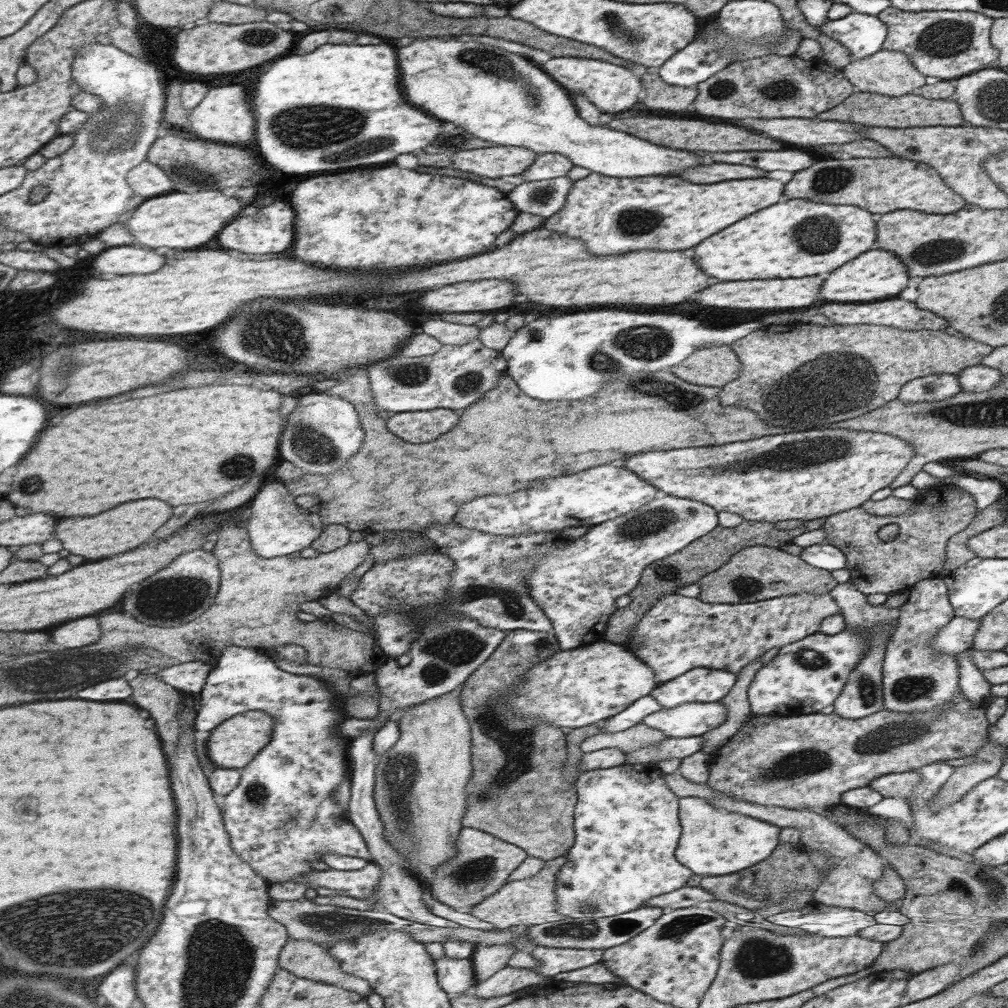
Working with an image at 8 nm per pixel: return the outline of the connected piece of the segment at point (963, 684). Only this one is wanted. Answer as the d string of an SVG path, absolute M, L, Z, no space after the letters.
M972 650L959 653L956 658L960 662L960 688L964 693L965 698L970 699L975 706L983 706L983 702L991 696L991 685L982 677L979 669L974 665L970 656Z

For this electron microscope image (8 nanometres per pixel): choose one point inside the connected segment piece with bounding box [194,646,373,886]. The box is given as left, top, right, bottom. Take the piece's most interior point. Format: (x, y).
(283, 817)

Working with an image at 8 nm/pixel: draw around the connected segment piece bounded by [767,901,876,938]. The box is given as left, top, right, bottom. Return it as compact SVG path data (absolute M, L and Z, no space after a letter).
M813 901L800 910L774 914L767 920L780 926L799 927L808 934L826 938L856 936L860 930L876 923L875 918L864 911Z

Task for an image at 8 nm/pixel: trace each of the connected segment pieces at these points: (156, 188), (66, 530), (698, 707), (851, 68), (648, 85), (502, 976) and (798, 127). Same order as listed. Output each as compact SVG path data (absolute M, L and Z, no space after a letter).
M151 161L144 162L134 169L129 180L135 192L146 200L166 195L166 192L174 190L175 186L172 178Z
M146 498L128 502L92 518L66 518L56 528L56 538L64 542L65 549L83 556L86 561L100 561L138 549L147 544L172 518L172 506L160 498Z
M686 702L662 708L644 716L646 726L661 730L670 738L701 736L726 720L726 705L718 702Z
M884 47L866 59L852 60L842 69L855 85L856 91L873 92L889 97L903 97L926 85L926 75L920 73L912 58L904 51L888 50Z
M645 73L642 78L644 78L644 90L646 90L644 104L648 108L668 110L668 112L686 112L696 98L697 85L674 86L664 82L658 73Z
M508 966L499 970L488 980L472 985L468 993L482 998L506 996L506 994L513 994L516 990L522 990L526 986L542 982L544 982L544 976L538 974L538 971L534 969Z
M742 118L742 120L728 120L728 122L742 126L746 130L752 130L752 132L768 134L770 138L780 138L780 140L786 140L786 142L792 142L792 144L800 144L802 149L864 140L863 130L868 130L868 128L852 122L820 121L816 118L814 120L808 120L808 118L768 118L768 120L764 120L764 118Z

